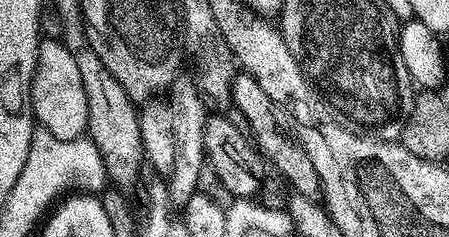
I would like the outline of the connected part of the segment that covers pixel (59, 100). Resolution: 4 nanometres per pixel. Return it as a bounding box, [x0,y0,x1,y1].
[30,38,88,140]

